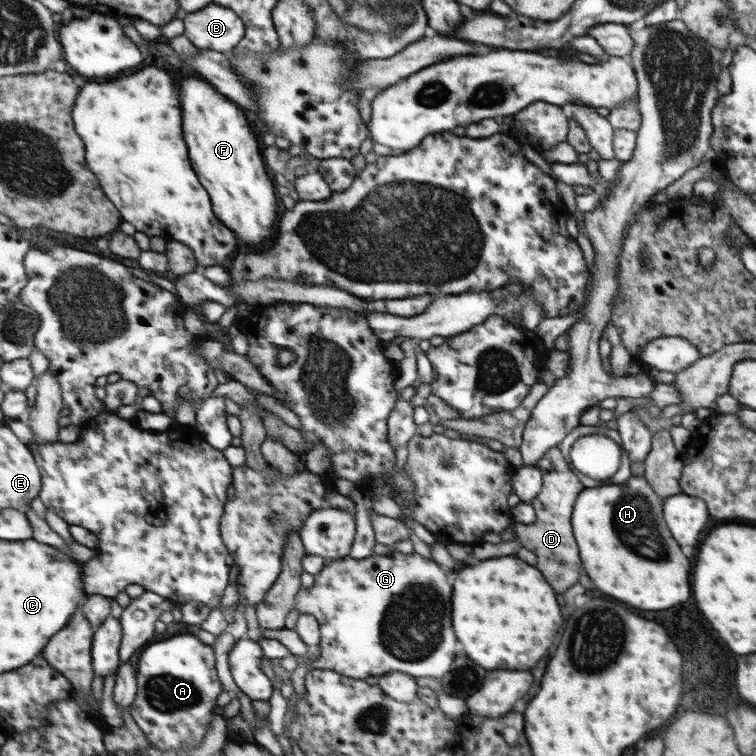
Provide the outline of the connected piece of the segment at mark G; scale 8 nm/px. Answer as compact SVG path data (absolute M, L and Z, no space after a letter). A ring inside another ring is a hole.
M392 548L389 555L373 554L356 560L348 556L326 562L315 576L312 587L302 587L295 596L295 609L301 614L311 614L319 622L320 657L309 664L313 669L329 669L352 679L388 675L402 672L414 679L444 676L456 652L462 644L456 640L450 624L450 596L452 596L452 574L444 574L432 559L424 559L413 552L404 554Z

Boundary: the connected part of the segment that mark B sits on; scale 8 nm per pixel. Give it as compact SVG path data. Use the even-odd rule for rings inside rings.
M215 2L183 18L183 34L197 49L229 52L242 40L245 26L236 12Z

